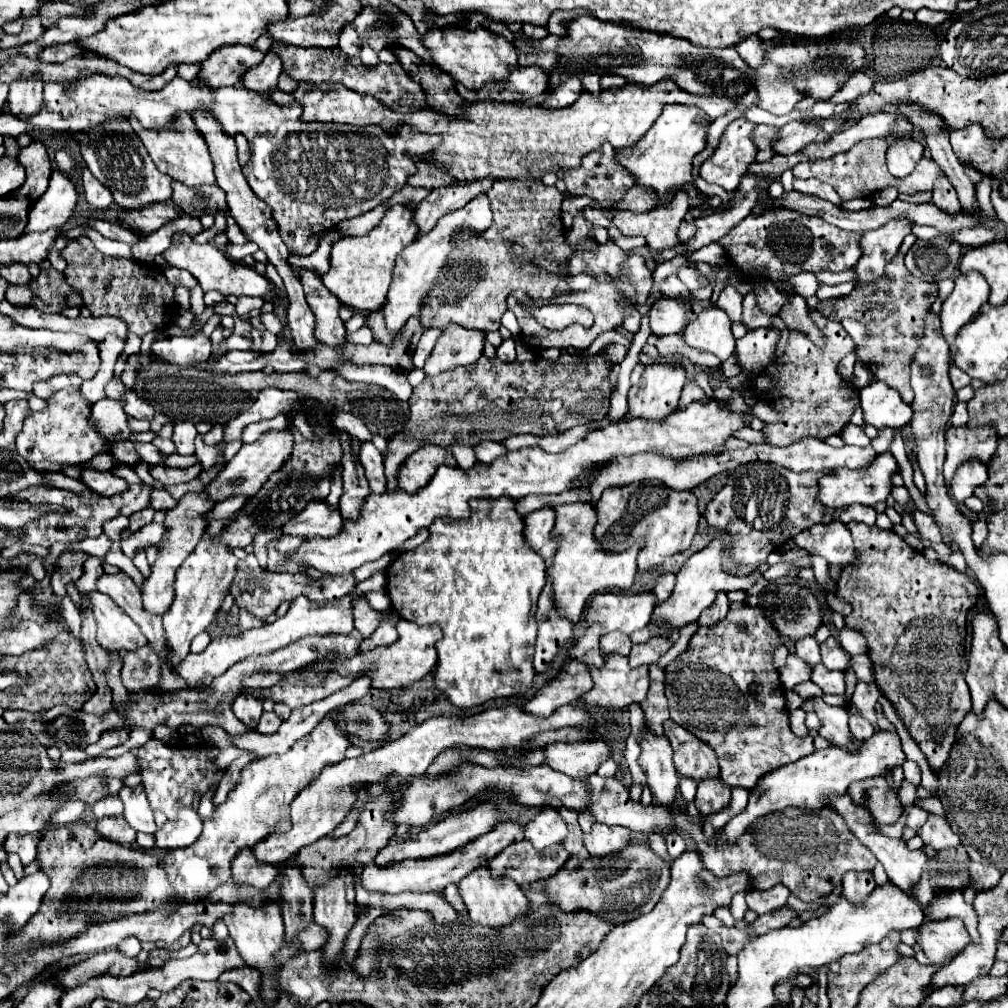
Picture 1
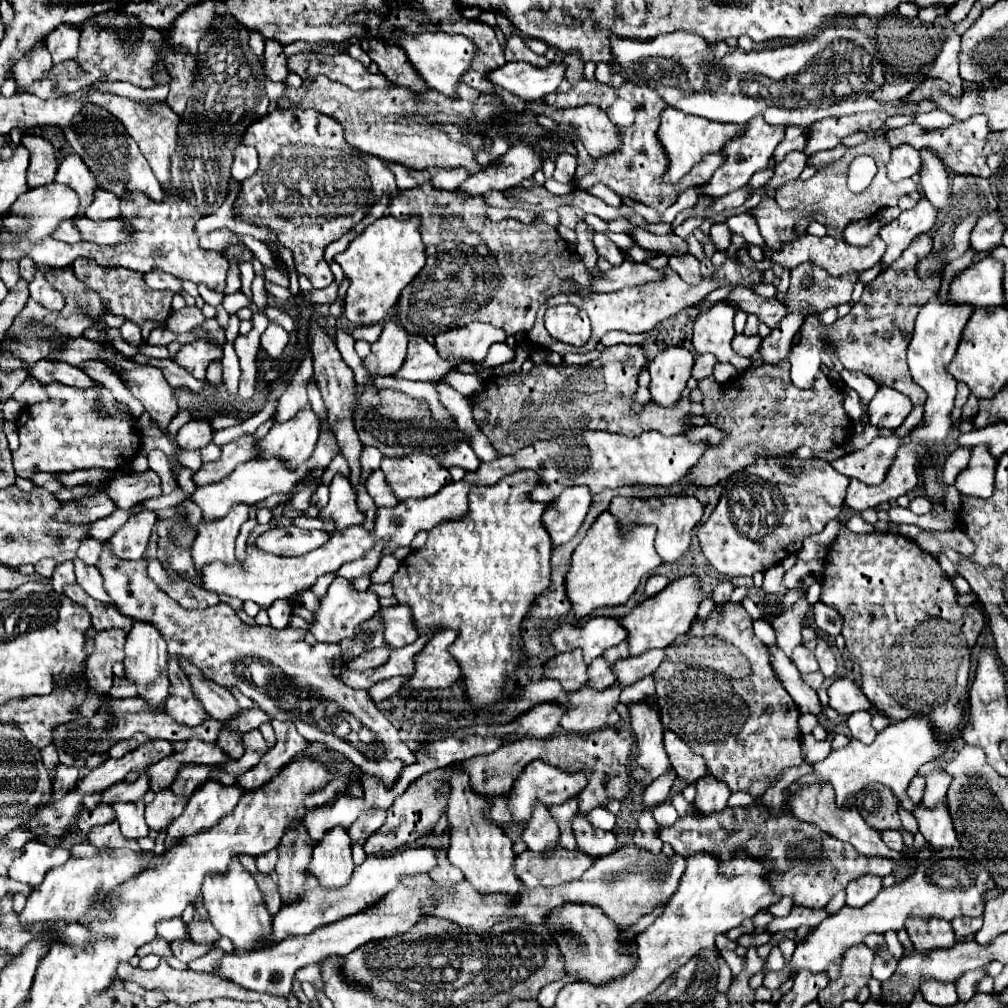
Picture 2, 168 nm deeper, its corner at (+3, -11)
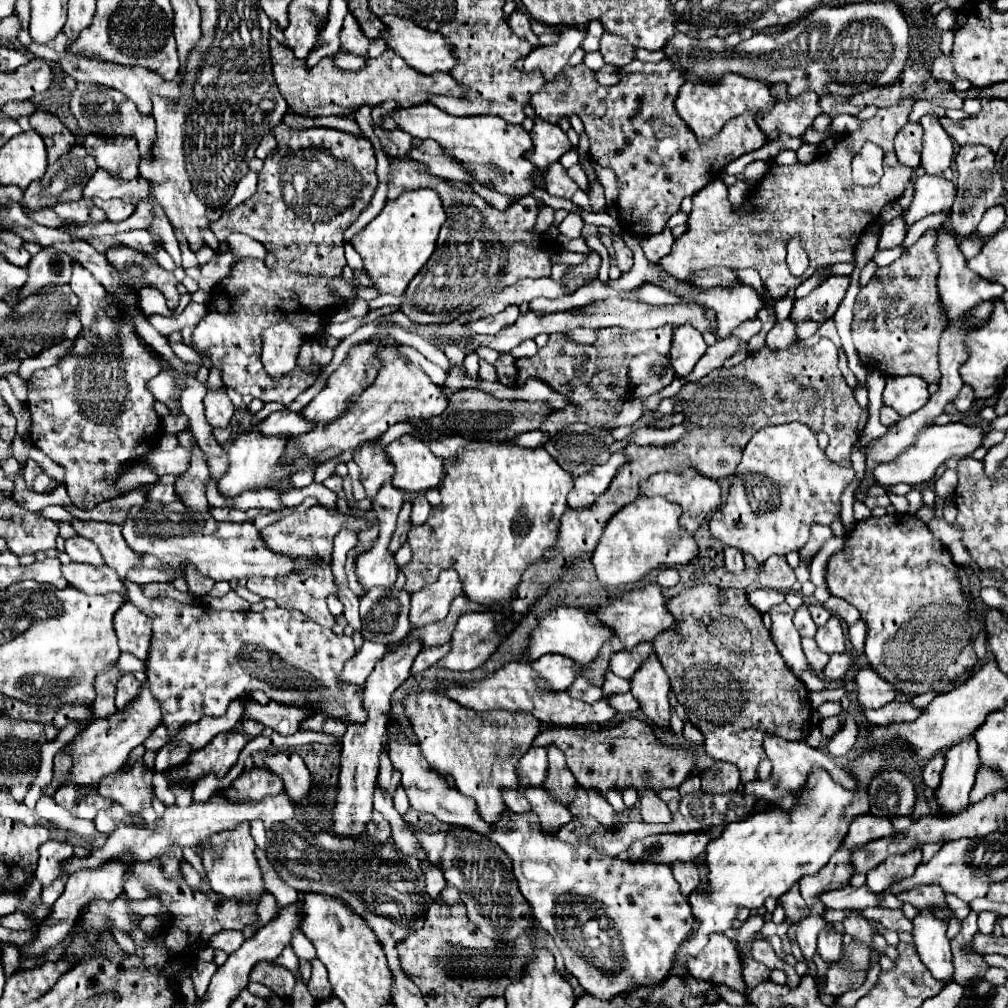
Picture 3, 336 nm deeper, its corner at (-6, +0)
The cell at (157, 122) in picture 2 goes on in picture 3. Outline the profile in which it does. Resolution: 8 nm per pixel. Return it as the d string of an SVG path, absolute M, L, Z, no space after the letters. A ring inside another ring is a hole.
M59 33L59 39L55 41L49 41L47 45L35 45L31 43L27 49L33 57L41 57L45 61L51 61L55 63L57 67L61 67L61 71L65 75L71 75L75 81L81 81L81 83L97 83L97 85L105 85L105 87L111 87L111 89L117 89L121 91L123 95L127 95L129 99L133 99L133 103L137 105L139 113L141 115L149 115L151 113L151 95L159 95L159 97L165 97L165 99L173 99L177 101L179 99L179 83L177 81L161 81L159 75L151 73L149 69L139 69L139 67L123 67L123 65L107 65L105 61L99 63L99 61L87 61L85 57L67 57L67 53L63 53L63 49L67 49L67 45L71 45L71 41L67 41L63 37L63 33Z

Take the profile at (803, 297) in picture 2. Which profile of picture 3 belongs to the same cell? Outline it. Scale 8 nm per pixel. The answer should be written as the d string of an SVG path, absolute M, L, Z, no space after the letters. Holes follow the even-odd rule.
M903 97L895 107L879 109L875 117L861 123L861 127L835 143L835 149L817 157L811 165L779 167L771 163L767 175L759 181L753 195L733 211L727 199L727 185L719 179L705 185L703 191L693 195L693 211L687 221L687 231L673 243L671 253L655 265L681 283L689 283L693 271L711 267L729 267L733 271L753 267L761 273L767 295L773 299L785 297L787 289L801 285L805 277L819 265L849 263L855 259L855 245L863 229L877 221L883 205L897 201L911 179L911 169L901 165L893 151L893 139L907 123L907 115L915 97ZM865 141L883 149L884 175L873 187L859 187L851 177L851 163ZM791 237L799 237L809 257L805 275L793 277L785 261L785 245Z

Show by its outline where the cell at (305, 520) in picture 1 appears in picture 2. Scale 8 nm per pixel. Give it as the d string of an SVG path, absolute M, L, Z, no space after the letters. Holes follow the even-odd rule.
M336 474L328 488L330 488L330 502L326 508L322 508L320 516L334 518L338 530L348 528L350 524L362 524L364 512L360 512L356 506L356 492L350 480L342 474Z

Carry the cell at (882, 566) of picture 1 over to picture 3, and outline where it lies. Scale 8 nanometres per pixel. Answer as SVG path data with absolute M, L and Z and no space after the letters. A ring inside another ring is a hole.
M887 513L883 517L857 521L847 533L843 551L829 557L827 587L831 595L857 607L861 619L867 623L865 655L869 665L895 689L899 685L901 693L915 695L923 685L939 685L939 689L947 689L955 679L973 673L977 665L973 645L983 627L985 605L977 605L977 617L971 615L967 597L961 591L959 569L953 563L949 549L939 543L919 517L909 513Z

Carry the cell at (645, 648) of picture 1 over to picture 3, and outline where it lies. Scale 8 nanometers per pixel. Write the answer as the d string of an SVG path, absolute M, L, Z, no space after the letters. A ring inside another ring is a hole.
M639 643L635 645L635 649L631 651L619 651L619 653L613 653L611 655L611 661L609 661L609 669L623 677L623 679L631 679L633 673L649 659L649 655L653 653L653 645L651 643Z

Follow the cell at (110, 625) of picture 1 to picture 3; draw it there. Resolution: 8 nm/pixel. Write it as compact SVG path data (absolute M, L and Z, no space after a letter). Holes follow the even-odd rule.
M69 563L69 565L61 565L61 571L63 577L69 581L69 585L73 585L83 593L105 595L115 591L121 597L127 597L125 585L119 581L119 577L115 577L115 571L107 565L103 565L103 569L91 569L91 565Z

